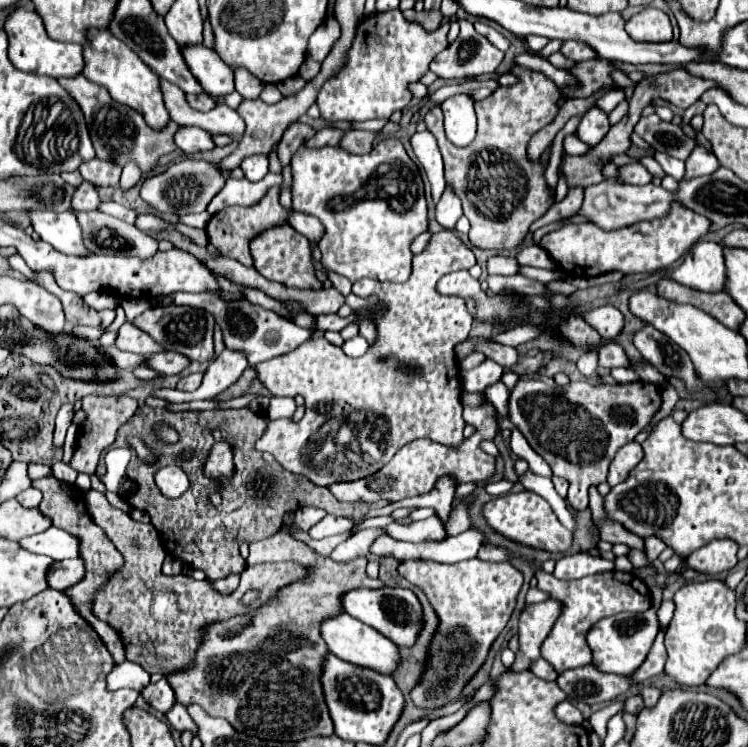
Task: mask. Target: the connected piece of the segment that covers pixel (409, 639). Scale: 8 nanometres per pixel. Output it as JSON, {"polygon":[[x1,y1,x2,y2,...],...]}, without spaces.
{"polygon":[[354,588,344,592,342,600,342,608,344,612,348,612,350,616,358,618,360,622,376,628,380,634,384,634,386,638,390,638,392,642,396,642,398,646,412,646,416,642,416,634,420,630,420,602,418,598,404,588,378,588,378,590,370,590,370,588]]}

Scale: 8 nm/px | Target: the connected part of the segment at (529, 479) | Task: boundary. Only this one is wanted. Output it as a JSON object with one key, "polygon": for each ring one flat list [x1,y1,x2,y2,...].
{"polygon":[[526,470,526,472,520,476,520,484,522,484,526,490,542,496,542,498,552,506,552,510,556,512,558,520,560,520,568,530,574,528,572,514,570,514,570,510,566,508,566,502,564,502,564,500,558,496,558,492,554,490,554,484,552,484,550,478,536,476,536,474,532,474,532,472]]}

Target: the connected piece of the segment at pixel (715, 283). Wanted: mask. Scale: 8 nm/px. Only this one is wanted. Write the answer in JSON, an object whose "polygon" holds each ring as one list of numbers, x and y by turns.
{"polygon":[[700,240,696,242,682,264,670,274,682,286,696,288,702,292,720,292,726,284,726,266,722,256,722,246,716,242]]}

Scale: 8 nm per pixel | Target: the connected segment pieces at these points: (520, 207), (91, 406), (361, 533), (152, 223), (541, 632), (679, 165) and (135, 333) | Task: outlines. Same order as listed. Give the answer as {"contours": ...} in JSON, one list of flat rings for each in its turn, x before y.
{"contours":[[[517,64,510,67,510,72,518,78,516,84,506,88,500,86,488,98,476,100,478,134,466,148,458,148,446,138,444,116,438,104,424,116,442,152,446,182,452,184,456,196,462,200,464,216,470,220,470,244,494,252,516,250,530,232,530,224,544,216,554,204,552,190,544,180,544,168,540,162,528,160,526,148,532,134,556,118,556,100,560,92,542,72]],[[86,396,82,400,82,410,86,412,84,422,78,428,78,440,76,440,76,450,74,456,70,460,70,466,74,470,82,470,86,474,94,474,96,466,98,466,98,458,102,454,102,450,106,450,114,440,116,440,116,432,122,424,126,424,134,412,138,408,138,402,130,396,120,396,120,398,100,398,100,396]],[[382,528,358,530,354,536,350,536,348,540,344,540,342,544,338,544,330,556,332,556,334,560,338,560,338,562,348,562,348,560,354,560,354,558,358,558,358,556,368,556,370,544,372,544,380,534,384,534]],[[140,214,136,220,136,226,140,230,160,230,160,228,172,228,172,224,166,224,164,220,160,220,158,216,152,214]],[[554,598,540,602,540,604,526,604,520,614,518,624,518,638,520,638,520,652,516,654,516,662,510,670,526,670,530,662,540,658,542,640,546,640,548,632,552,630,554,622,558,620,562,604]],[[656,152,654,158,660,162,660,166,664,168,666,174,674,176,678,182,684,178,684,162,682,160,676,160,672,156,666,156,666,152]],[[132,322,122,324,122,328,118,330,116,346,120,350,142,354,142,356,150,356,150,354,156,354,156,352,164,350,158,344,154,344,154,340,146,332,142,332,140,328,136,328]]]}

